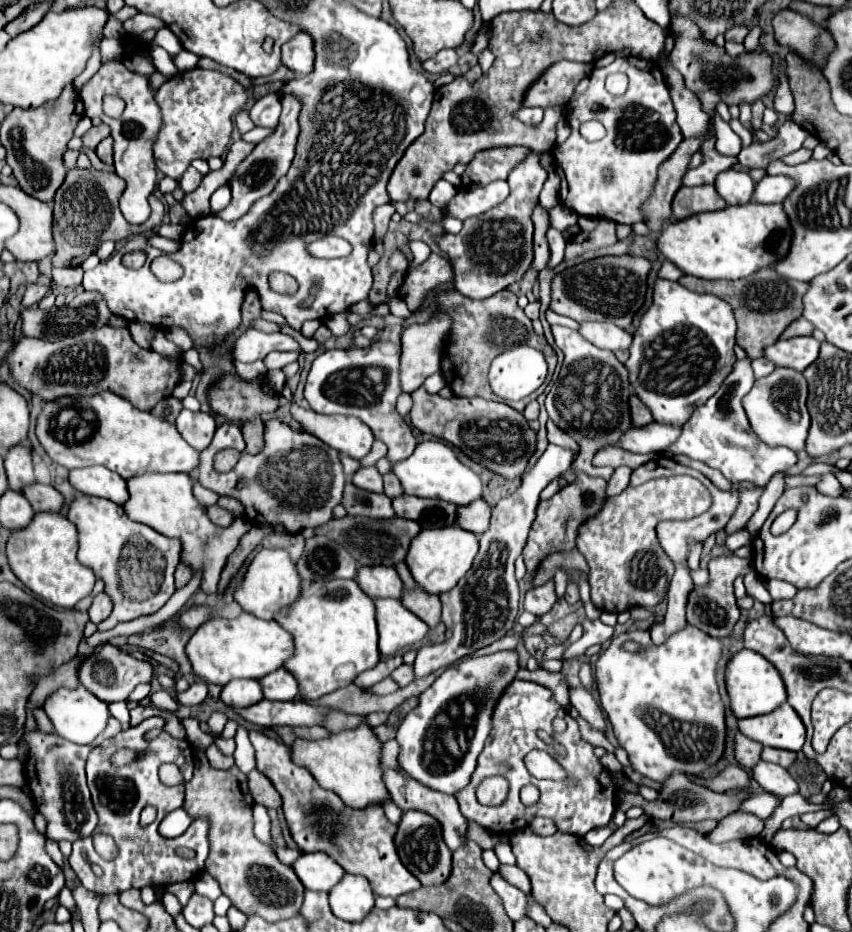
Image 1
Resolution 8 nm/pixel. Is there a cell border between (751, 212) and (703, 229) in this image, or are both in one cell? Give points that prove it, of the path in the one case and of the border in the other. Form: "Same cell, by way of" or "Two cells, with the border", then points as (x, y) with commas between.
Same cell, by way of (727, 227)

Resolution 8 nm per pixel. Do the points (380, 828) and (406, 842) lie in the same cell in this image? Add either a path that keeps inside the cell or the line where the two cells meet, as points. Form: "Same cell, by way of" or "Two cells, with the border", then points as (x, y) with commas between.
Two cells, with the border (398, 825), (397, 833), (394, 837), (397, 854), (405, 868), (415, 878), (418, 878), (422, 885)

